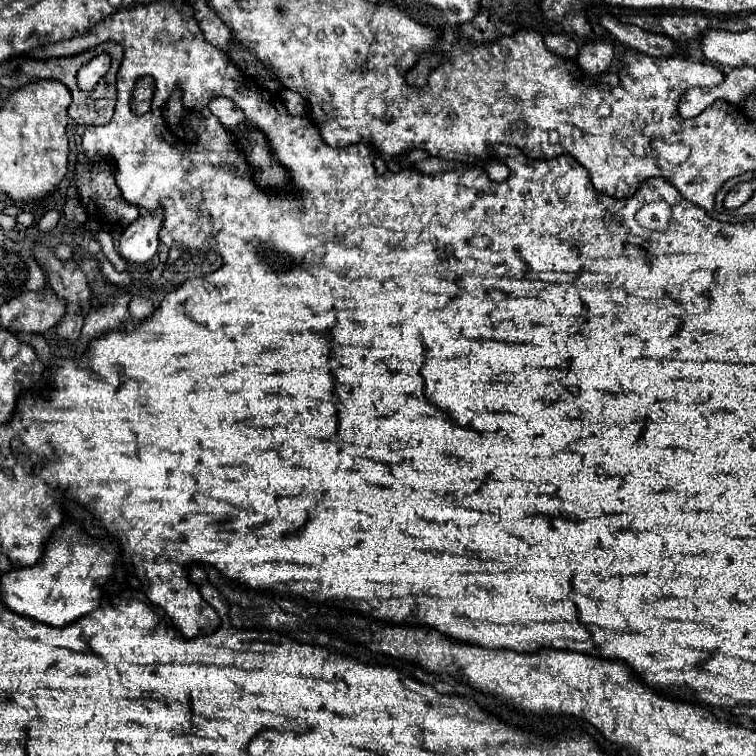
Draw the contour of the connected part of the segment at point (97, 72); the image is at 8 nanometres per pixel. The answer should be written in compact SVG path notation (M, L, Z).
M107 53L93 57L87 65L83 65L79 69L79 73L77 73L77 87L83 93L91 93L97 87L99 79L109 71L109 67L111 67L111 57Z

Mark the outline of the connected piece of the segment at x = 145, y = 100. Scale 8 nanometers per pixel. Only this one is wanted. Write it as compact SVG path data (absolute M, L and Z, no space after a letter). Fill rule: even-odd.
M143 77L139 79L139 83L135 85L135 93L133 93L133 111L137 115L143 115L149 111L149 105L151 105L151 97L153 97L153 79L151 77Z

